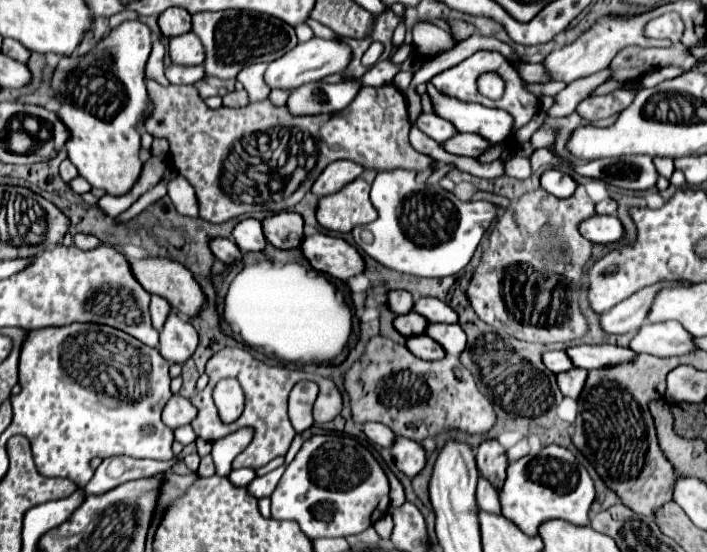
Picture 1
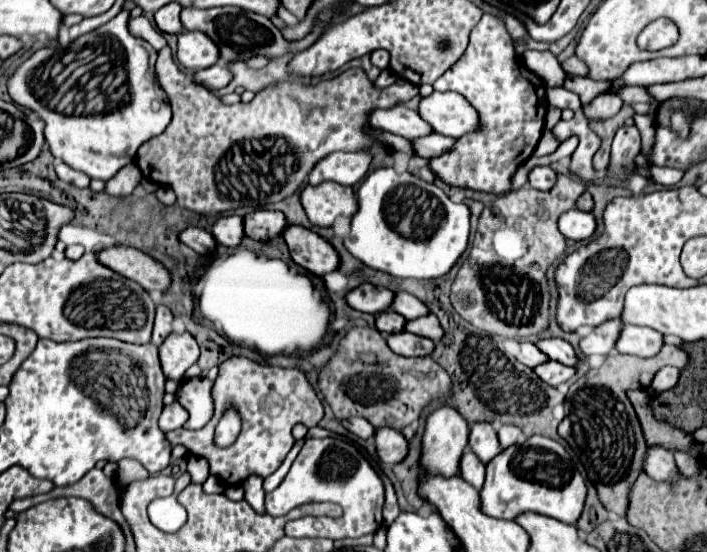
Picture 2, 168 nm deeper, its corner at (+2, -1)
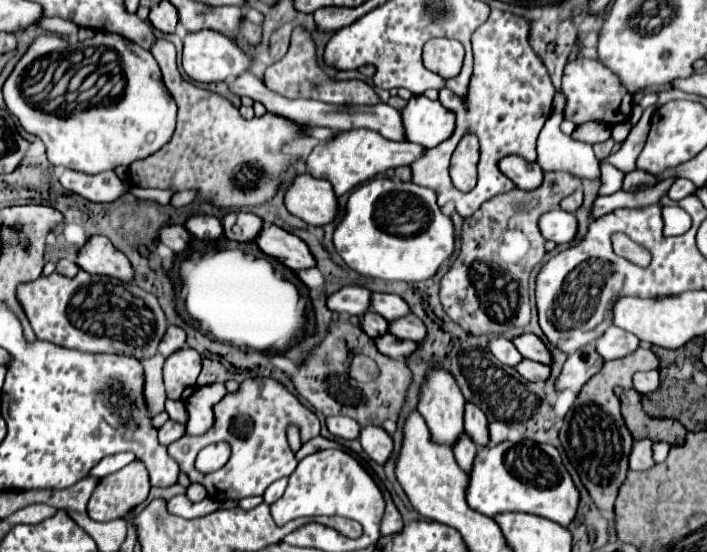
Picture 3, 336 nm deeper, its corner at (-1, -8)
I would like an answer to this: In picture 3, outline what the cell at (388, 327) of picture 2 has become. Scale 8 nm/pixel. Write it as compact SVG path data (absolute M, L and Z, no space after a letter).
M368 311L368 313L364 315L364 321L362 321L362 329L364 329L372 339L388 333L388 325L390 325L390 323L388 323L384 317L380 317L378 313L374 313L374 311Z

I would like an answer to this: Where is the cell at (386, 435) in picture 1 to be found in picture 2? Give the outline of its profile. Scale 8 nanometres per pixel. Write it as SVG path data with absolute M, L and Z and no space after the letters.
M349 418L349 420L341 420L341 424L351 432L351 434L355 434L355 436L359 436L359 438L371 438L373 434L375 434L375 428L365 420L365 418Z

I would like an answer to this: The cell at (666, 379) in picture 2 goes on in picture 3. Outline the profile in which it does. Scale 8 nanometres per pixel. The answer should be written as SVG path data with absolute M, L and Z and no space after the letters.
M648 371L648 373L636 373L634 375L634 389L642 395L654 393L660 387L660 373Z

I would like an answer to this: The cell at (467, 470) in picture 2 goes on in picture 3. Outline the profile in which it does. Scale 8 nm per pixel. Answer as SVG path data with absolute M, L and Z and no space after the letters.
M462 435L460 443L456 443L456 447L452 447L452 451L454 451L456 463L460 465L460 469L464 473L470 473L474 459L476 459L476 453L478 453L478 447L472 443L472 439L468 439L468 435Z

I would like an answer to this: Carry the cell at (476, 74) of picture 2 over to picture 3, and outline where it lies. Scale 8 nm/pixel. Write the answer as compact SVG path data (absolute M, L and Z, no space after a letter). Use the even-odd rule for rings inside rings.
M494 9L488 21L473 33L471 44L474 73L468 85L468 97L462 99L448 89L440 91L440 103L456 113L458 127L452 139L446 139L438 147L428 149L424 159L412 163L412 173L414 173L412 181L432 189L438 195L438 205L454 201L456 211L462 217L470 217L474 211L480 209L480 203L496 195L508 193L516 187L498 167L498 161L504 155L520 155L526 161L536 161L536 139L550 115L550 105L556 91L548 77L546 67L528 45L526 19ZM468 131L476 133L480 141L480 163L478 163L476 187L468 193L462 193L458 189L452 189L448 165L458 141Z

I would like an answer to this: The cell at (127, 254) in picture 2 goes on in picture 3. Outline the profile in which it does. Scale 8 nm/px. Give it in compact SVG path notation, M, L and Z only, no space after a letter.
M94 235L88 245L78 253L76 263L92 275L108 275L122 281L134 281L134 269L128 257L118 251L108 237Z

